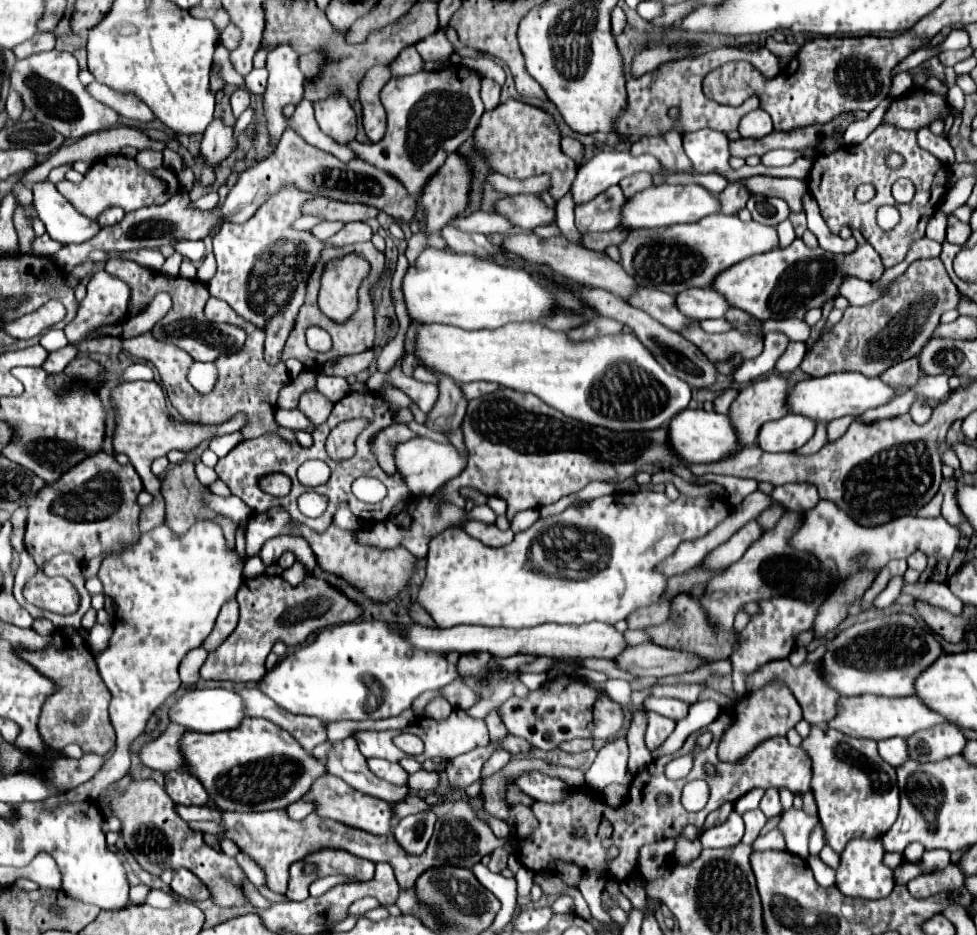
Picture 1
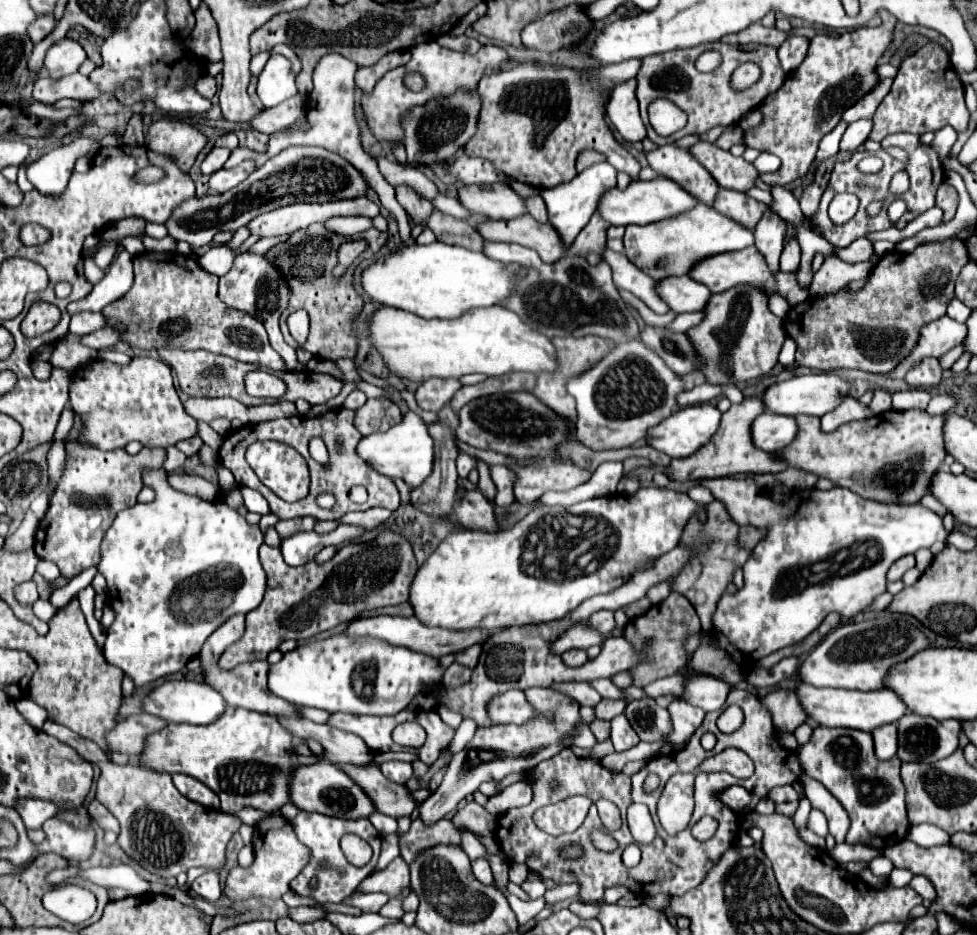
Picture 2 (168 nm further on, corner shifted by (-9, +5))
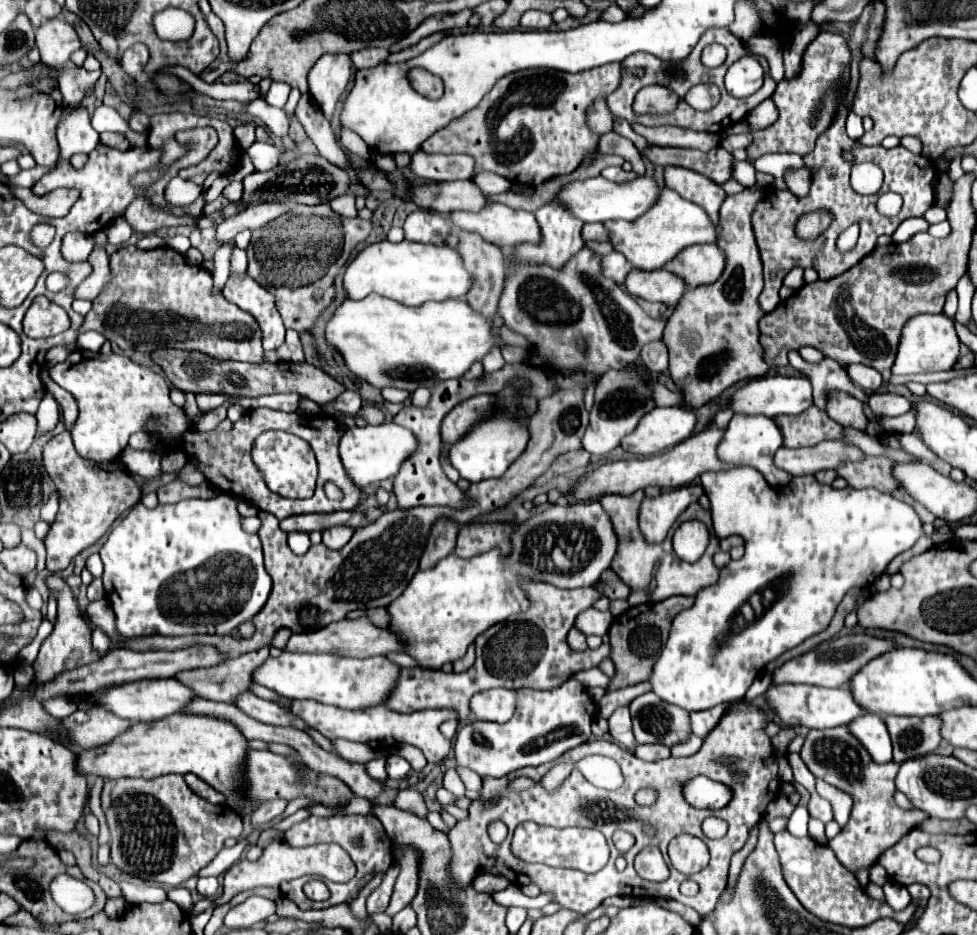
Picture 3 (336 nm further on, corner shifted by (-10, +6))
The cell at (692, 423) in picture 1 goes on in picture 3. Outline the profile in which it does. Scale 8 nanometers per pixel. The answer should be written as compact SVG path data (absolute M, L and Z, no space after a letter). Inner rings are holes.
M654 407L654 411L648 411L638 427L622 439L620 447L634 455L656 455L688 439L694 425L694 411L682 407Z

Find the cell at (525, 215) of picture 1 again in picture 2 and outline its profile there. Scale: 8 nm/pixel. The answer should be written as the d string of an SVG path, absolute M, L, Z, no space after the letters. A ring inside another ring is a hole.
M507 184L465 186L459 190L459 202L471 212L491 220L513 220L529 212L525 200Z

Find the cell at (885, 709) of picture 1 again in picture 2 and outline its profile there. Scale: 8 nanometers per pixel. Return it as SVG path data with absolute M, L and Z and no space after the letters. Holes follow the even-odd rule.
M801 682L797 686L799 700L815 722L823 726L841 726L841 728L855 728L863 732L873 732L873 728L879 728L881 724L897 724L901 716L909 714L909 708L901 698L889 690L873 690L873 692L859 692L859 690L843 690L843 688L815 688L811 684Z

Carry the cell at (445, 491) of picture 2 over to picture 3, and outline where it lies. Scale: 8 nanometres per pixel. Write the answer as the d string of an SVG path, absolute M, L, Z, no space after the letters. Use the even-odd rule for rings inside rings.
M440 519L434 523L426 549L422 553L420 559L420 569L430 569L434 567L440 559L444 559L446 555L450 555L456 547L456 533L458 533L458 525L450 519Z

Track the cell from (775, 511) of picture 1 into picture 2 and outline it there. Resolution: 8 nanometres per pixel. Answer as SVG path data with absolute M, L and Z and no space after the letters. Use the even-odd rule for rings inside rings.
M743 526L741 528L741 536L739 536L739 544L743 548L755 548L763 538L765 538L767 530L765 528L753 528L753 526Z

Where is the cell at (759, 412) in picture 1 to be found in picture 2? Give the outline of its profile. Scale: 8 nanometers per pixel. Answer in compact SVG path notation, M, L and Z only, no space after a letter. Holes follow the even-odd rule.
M753 396L753 398L745 398L741 404L733 404L721 418L721 426L717 430L717 434L713 436L713 440L703 446L699 452L695 452L693 456L687 458L679 458L671 462L671 472L673 472L673 480L675 482L697 482L697 480L705 480L705 478L721 478L721 476L733 476L739 472L745 474L765 474L765 472L781 472L787 466L777 462L769 452L763 452L759 448L753 446L753 438L751 438L751 426L753 420L757 416L761 416L765 412L765 404L761 396Z

